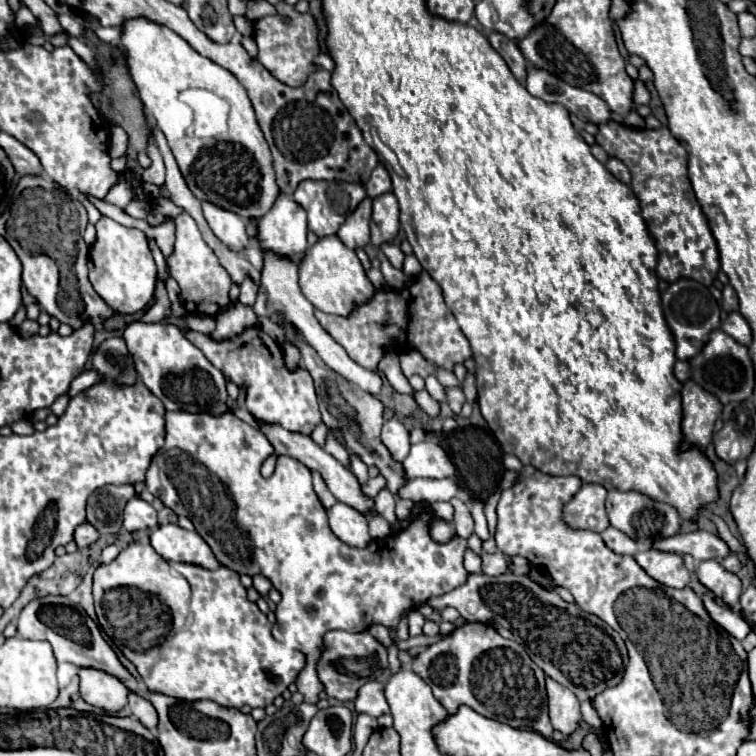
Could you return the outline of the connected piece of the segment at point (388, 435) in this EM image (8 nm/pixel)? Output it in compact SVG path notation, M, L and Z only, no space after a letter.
M396 417L384 423L382 441L386 441L386 447L390 449L396 461L402 461L410 451L410 431Z

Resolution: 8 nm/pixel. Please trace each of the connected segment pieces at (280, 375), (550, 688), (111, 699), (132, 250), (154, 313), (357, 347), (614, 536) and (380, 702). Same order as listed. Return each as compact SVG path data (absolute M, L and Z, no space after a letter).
M256 325L246 327L242 333L222 341L216 341L208 333L198 333L198 331L186 331L184 335L206 355L206 359L216 369L224 373L228 381L246 389L246 409L258 421L278 423L284 429L302 435L310 435L322 423L314 381L310 373L302 367L290 371L284 363L284 355L278 343L272 337L268 337L260 327Z
M546 677L546 691L548 691L550 721L552 721L554 729L560 731L564 737L572 735L582 721L580 701L576 699L576 695L570 689L566 689L564 685L556 683L550 677Z
M82 667L78 675L80 695L86 703L100 707L106 713L116 713L128 703L128 689L118 677L92 667Z
M102 217L96 223L96 241L90 247L88 269L90 283L96 293L122 315L138 313L154 299L156 265L146 243L146 235L138 229L128 229L108 217Z
M158 281L158 301L142 315L140 321L156 323L156 321L166 319L168 317L168 305L170 305L170 301L168 301L168 295L166 295L166 287L164 287L162 281Z
M420 271L416 279L410 281L410 285L402 291L390 287L378 289L368 303L356 305L346 317L328 315L322 311L316 311L314 315L334 337L334 341L346 349L350 359L366 369L376 369L390 347L404 351L404 345L406 349L416 349L424 359L448 371L472 357L470 343L460 331L452 311L446 307L440 285L434 283L426 271Z
M608 527L604 533L602 533L602 539L604 543L614 551L614 553L620 553L620 555L634 555L638 551L638 545L628 537L624 535L622 531L614 529L614 527Z
M368 681L366 685L362 685L354 699L356 711L372 715L372 717L380 717L380 715L388 713L388 703L386 703L382 689L384 689L384 685L378 681Z

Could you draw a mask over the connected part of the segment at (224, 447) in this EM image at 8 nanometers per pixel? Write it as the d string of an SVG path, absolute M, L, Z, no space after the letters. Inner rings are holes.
M166 411L166 449L160 449L148 471L146 471L146 487L148 491L160 499L166 507L170 507L176 515L182 515L182 507L184 507L184 517L188 517L196 531L202 535L202 539L210 545L210 549L214 551L216 559L220 561L220 565L228 567L228 569L234 569L236 573L246 573L246 575L264 575L272 581L272 585L280 591L282 595L282 601L280 601L280 609L276 609L276 623L272 627L272 637L280 643L284 643L286 647L292 647L292 649L298 649L300 653L306 655L306 665L304 669L298 673L296 677L296 687L298 691L304 695L304 701L308 703L316 703L318 701L318 693L322 691L322 683L318 681L318 675L316 675L316 669L314 669L314 661L318 661L318 645L322 645L322 635L330 629L344 629L344 631L362 631L362 629L368 629L370 625L374 623L380 623L384 627L396 627L398 621L400 621L400 615L406 611L406 609L414 609L418 605L422 605L424 601L428 601L432 595L442 595L442 593L448 593L452 591L454 587L462 585L462 581L466 581L466 569L462 565L462 557L464 557L464 551L466 551L466 539L460 539L460 537L454 537L452 541L448 543L436 543L432 541L432 537L428 535L428 523L430 523L430 513L428 511L420 511L414 521L410 523L410 527L402 529L400 533L396 535L388 535L386 539L374 539L370 541L364 549L352 549L348 547L346 543L342 543L340 539L334 537L334 533L330 531L328 527L328 517L326 517L326 511L322 507L322 503L318 501L314 489L312 489L312 475L310 471L300 463L300 461L294 461L292 457L278 457L276 461L276 471L272 477L264 479L260 475L260 465L262 461L274 453L274 447L270 445L270 441L254 427L250 427L248 423L244 423L242 419L238 419L234 413L226 413L226 417L210 417L208 413L182 413L182 411Z

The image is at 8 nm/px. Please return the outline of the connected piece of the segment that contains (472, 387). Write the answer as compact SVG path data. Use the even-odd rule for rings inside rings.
M468 373L463 381L463 391L467 402L474 404L477 400L477 389L475 384L475 378L473 374Z

